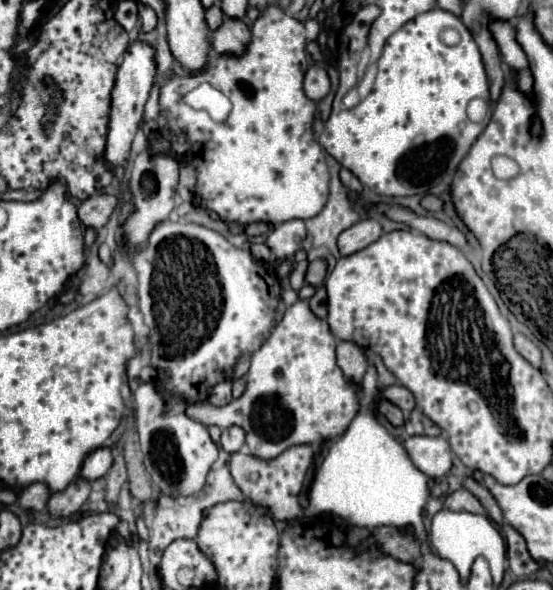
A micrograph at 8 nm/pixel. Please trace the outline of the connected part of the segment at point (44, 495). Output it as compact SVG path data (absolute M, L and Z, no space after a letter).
M34 482L30 486L26 486L20 494L20 504L22 508L26 510L44 510L46 504L48 504L48 498L50 498L50 488L44 484L44 482Z

